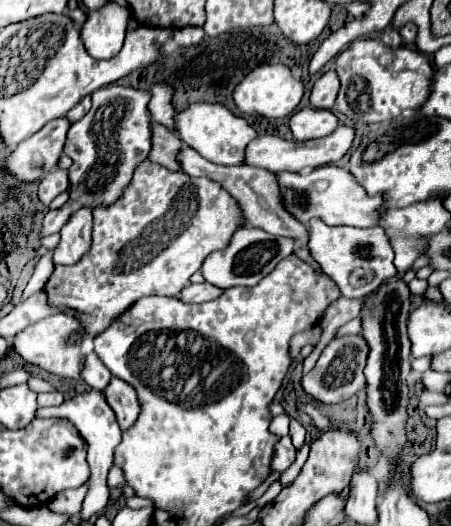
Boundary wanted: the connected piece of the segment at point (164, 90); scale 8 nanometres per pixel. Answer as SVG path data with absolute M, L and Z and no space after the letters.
M166 82L154 84L148 110L150 110L154 122L166 126L170 132L176 134L176 130L172 128L174 126L174 114L176 114L174 106L172 106L172 96L174 96L174 86L170 86Z

